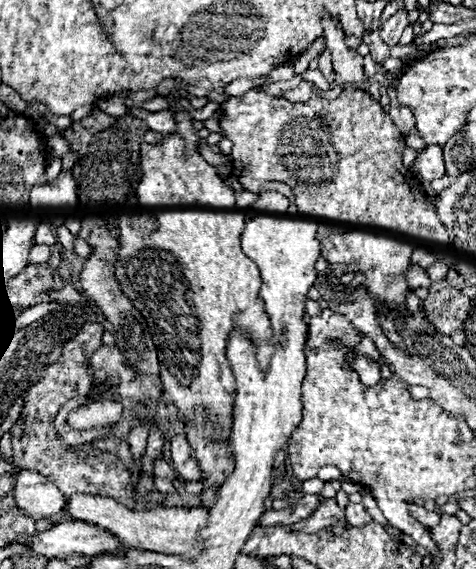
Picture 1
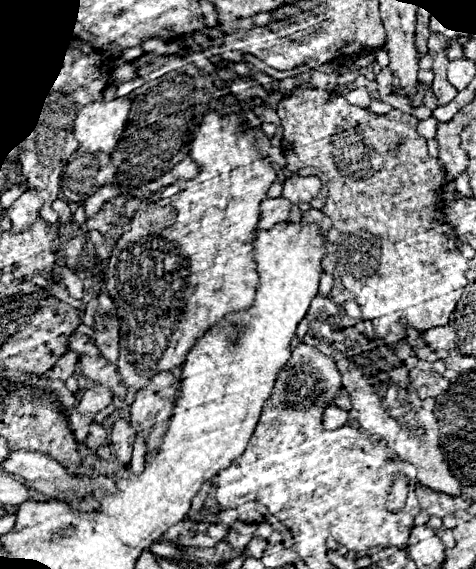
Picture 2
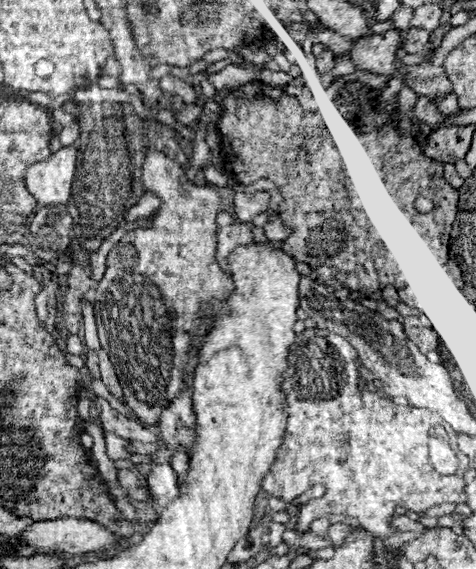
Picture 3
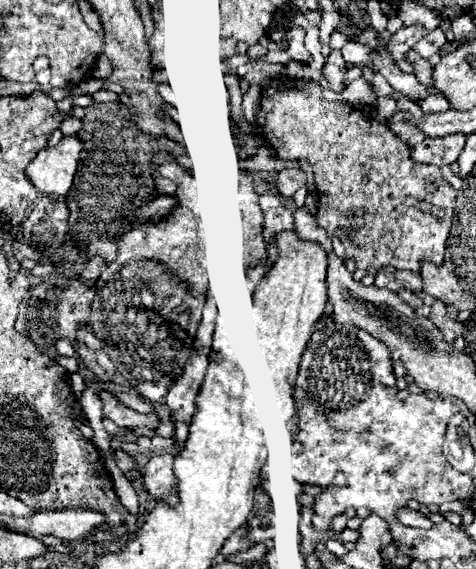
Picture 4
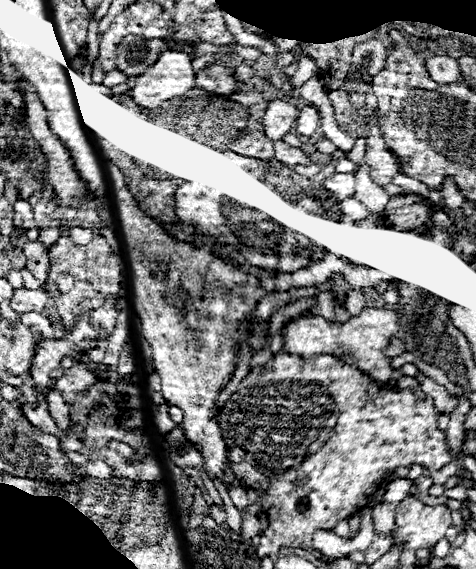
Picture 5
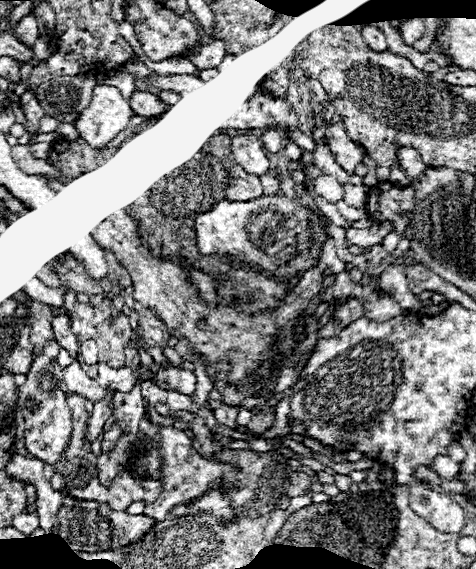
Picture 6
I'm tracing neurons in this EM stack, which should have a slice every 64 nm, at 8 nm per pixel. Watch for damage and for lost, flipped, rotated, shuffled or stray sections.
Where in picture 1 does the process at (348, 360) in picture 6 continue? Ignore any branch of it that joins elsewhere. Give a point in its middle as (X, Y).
(395, 447)

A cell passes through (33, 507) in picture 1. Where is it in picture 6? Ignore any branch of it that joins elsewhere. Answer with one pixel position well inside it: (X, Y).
(463, 78)

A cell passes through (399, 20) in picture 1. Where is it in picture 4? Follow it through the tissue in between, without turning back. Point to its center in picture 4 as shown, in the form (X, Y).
(401, 42)

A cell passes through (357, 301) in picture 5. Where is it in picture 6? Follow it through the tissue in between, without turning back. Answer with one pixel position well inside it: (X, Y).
(378, 262)

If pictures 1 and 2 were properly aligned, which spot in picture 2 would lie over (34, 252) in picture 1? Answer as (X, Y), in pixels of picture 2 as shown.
(43, 219)

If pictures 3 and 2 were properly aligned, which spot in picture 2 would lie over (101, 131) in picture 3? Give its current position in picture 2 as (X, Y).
(167, 86)

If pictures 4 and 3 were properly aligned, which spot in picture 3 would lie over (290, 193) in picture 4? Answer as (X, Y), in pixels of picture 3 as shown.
(250, 215)

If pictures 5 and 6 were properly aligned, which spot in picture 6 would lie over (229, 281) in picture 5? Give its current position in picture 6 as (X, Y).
(265, 306)

